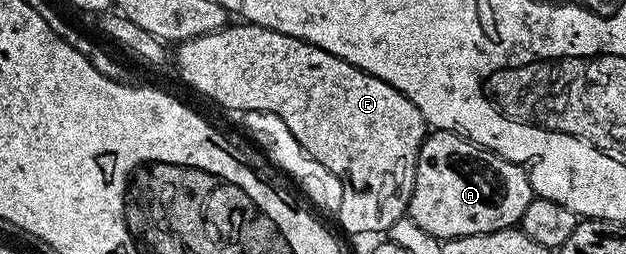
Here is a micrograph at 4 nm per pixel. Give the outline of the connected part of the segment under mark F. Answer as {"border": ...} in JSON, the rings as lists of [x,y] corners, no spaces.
{"border":[[[243,21],[233,22],[231,25],[222,28],[221,31],[206,33],[202,37],[194,37],[193,39],[186,40],[185,43],[181,43],[175,48],[174,63],[175,59],[176,67],[180,70],[181,77],[198,94],[205,95],[208,99],[213,99],[218,106],[229,107],[233,113],[265,111],[266,113],[274,113],[278,117],[282,117],[286,129],[290,129],[290,133],[294,133],[298,145],[302,145],[302,149],[306,149],[306,153],[312,155],[314,161],[326,165],[326,169],[330,169],[330,173],[334,173],[344,182],[344,196],[342,197],[342,205],[338,212],[342,230],[349,231],[352,235],[372,235],[375,231],[387,233],[390,225],[394,225],[394,221],[398,221],[404,215],[408,214],[408,199],[412,196],[412,190],[414,189],[418,153],[424,143],[426,124],[420,110],[402,93],[398,93],[390,85],[386,85],[386,81],[382,81],[373,75],[367,75],[365,71],[360,71],[354,65],[350,65],[346,61],[342,61],[338,57],[326,53],[326,49],[318,49],[298,37],[283,35],[277,31],[271,31],[265,27],[259,27],[253,23],[245,23]]]}

